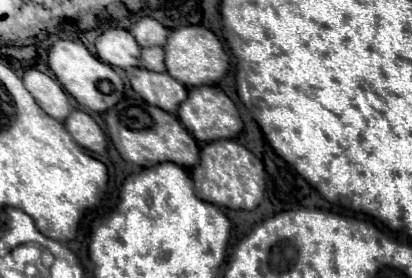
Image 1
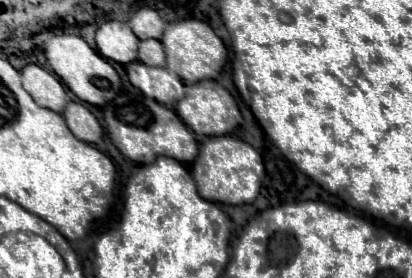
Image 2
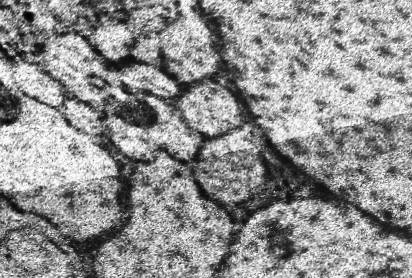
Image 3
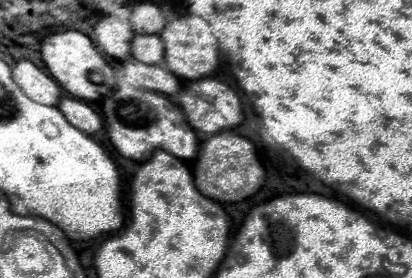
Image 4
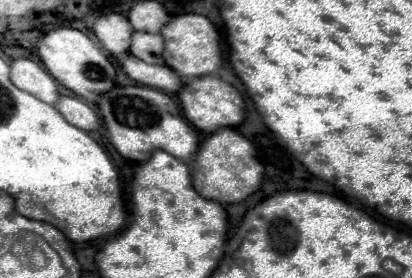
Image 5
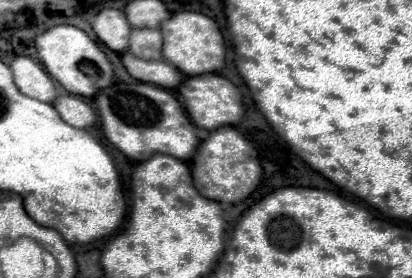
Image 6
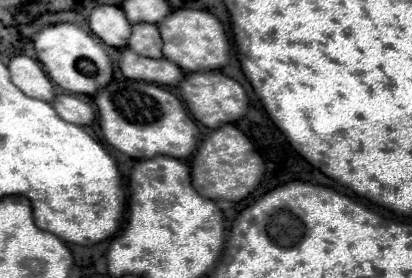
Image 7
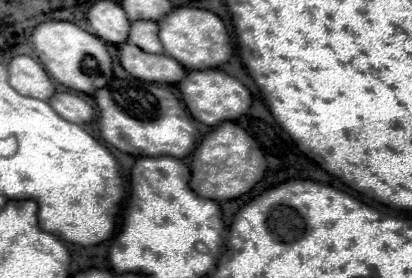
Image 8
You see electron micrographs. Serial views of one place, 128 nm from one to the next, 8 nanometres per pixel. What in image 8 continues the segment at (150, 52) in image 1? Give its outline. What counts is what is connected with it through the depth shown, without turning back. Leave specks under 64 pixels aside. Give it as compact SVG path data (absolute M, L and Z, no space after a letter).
M148 20L132 22L128 42L136 44L144 52L152 52L152 54L162 54L164 52L162 44L158 40L158 24L156 22L148 22Z

